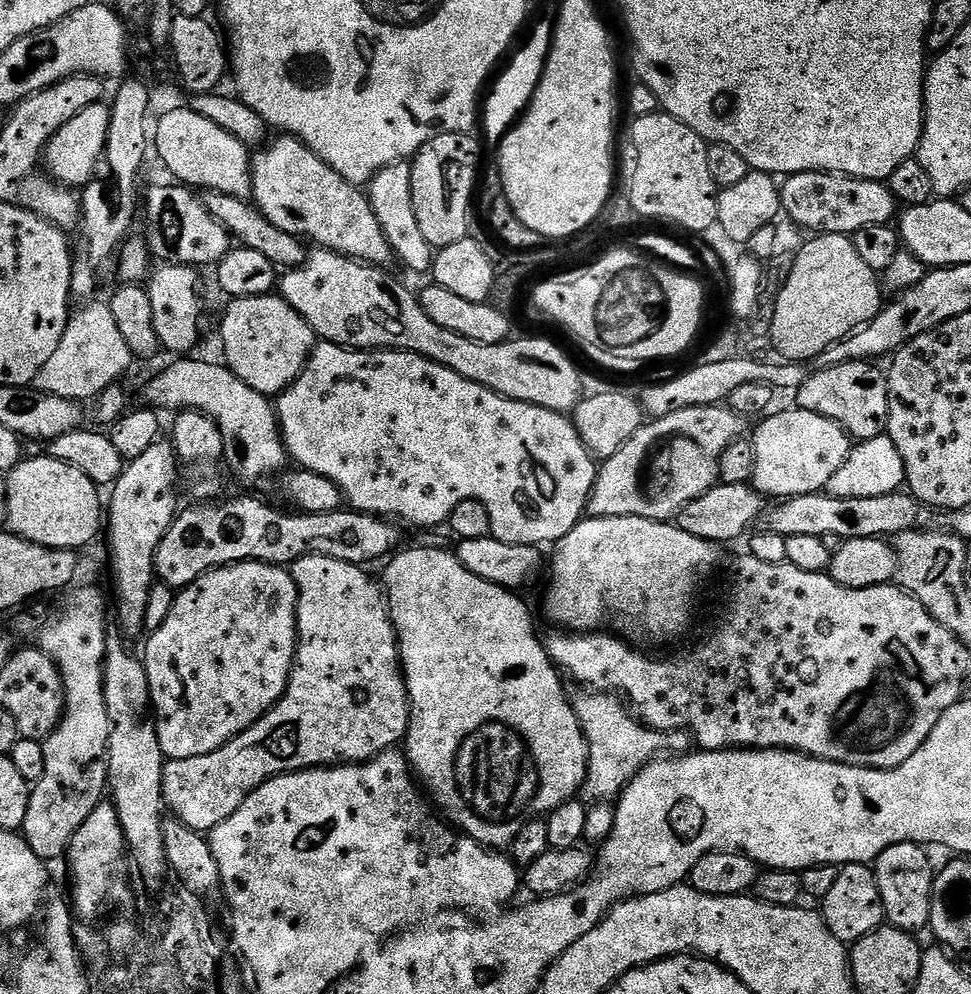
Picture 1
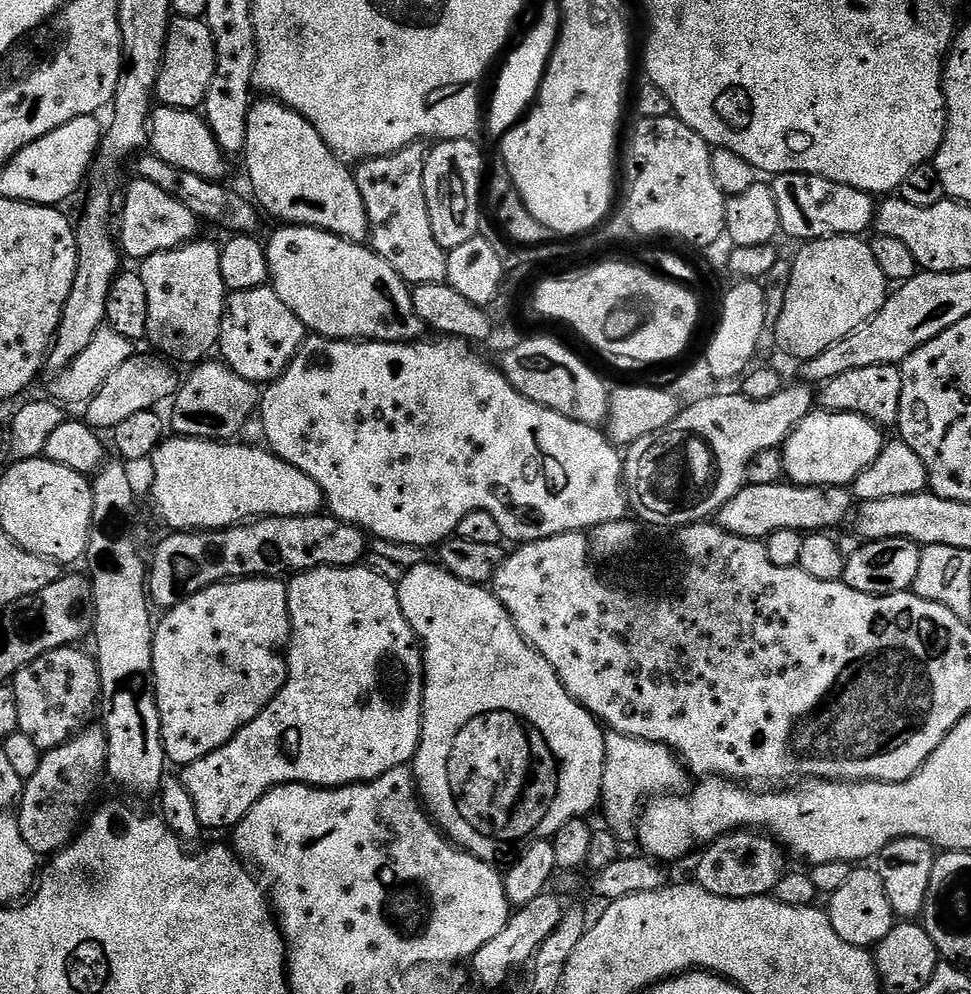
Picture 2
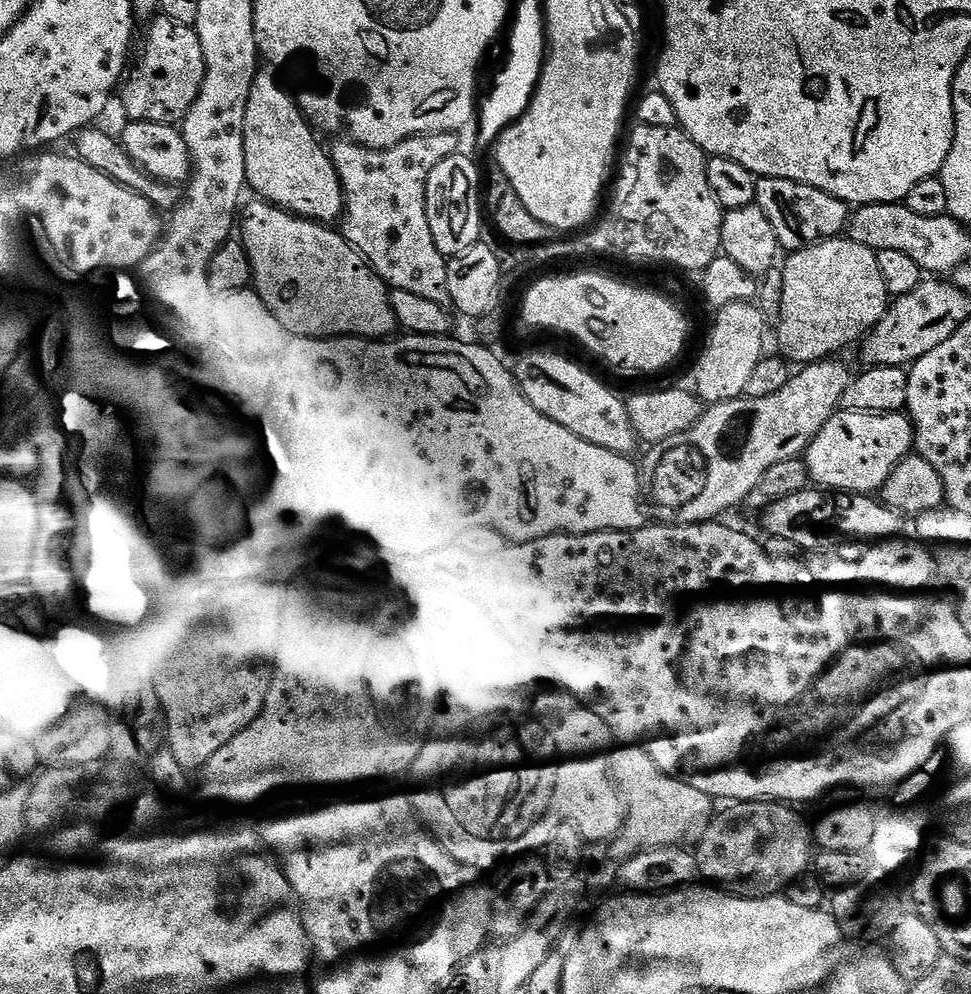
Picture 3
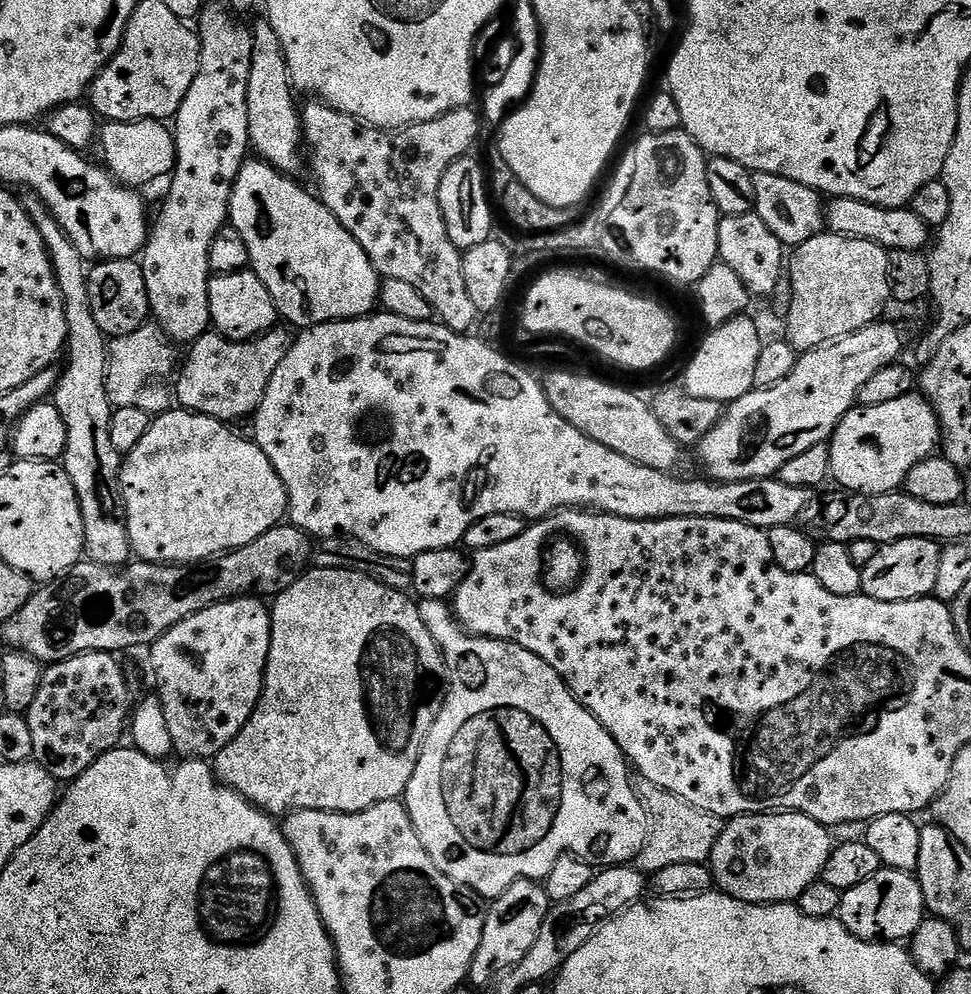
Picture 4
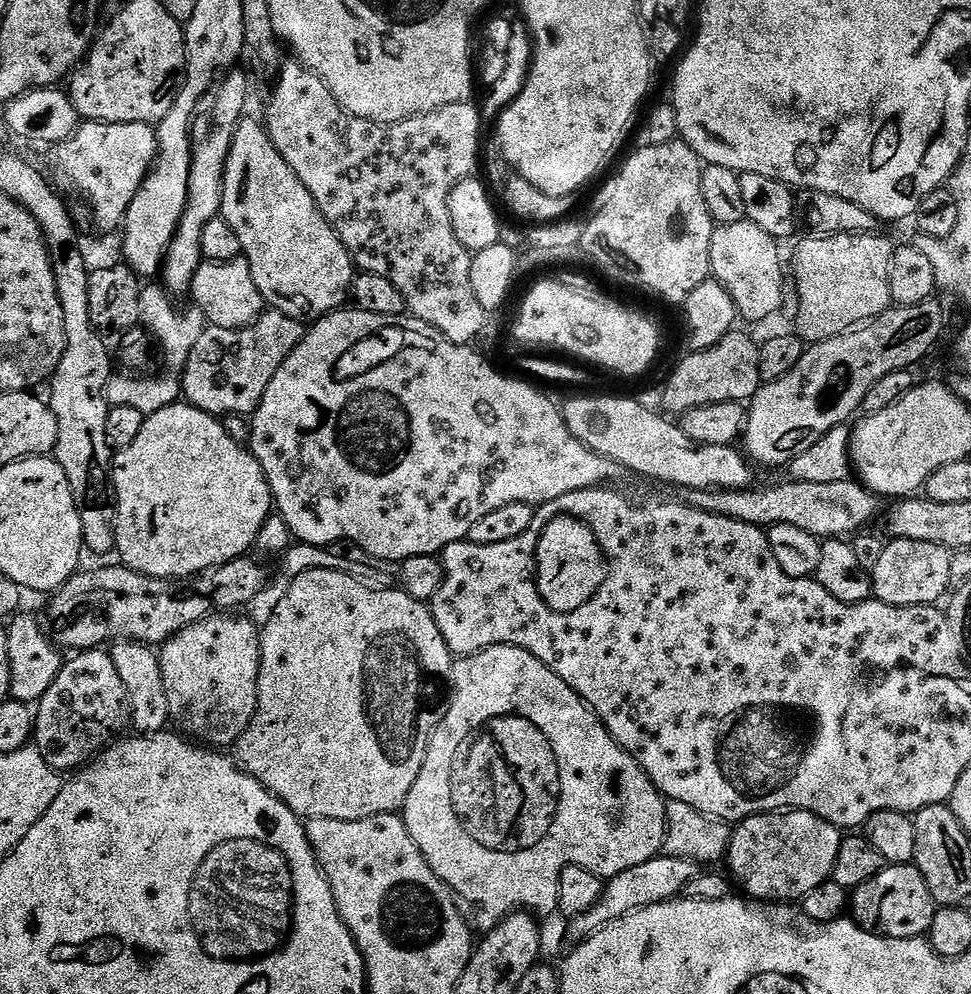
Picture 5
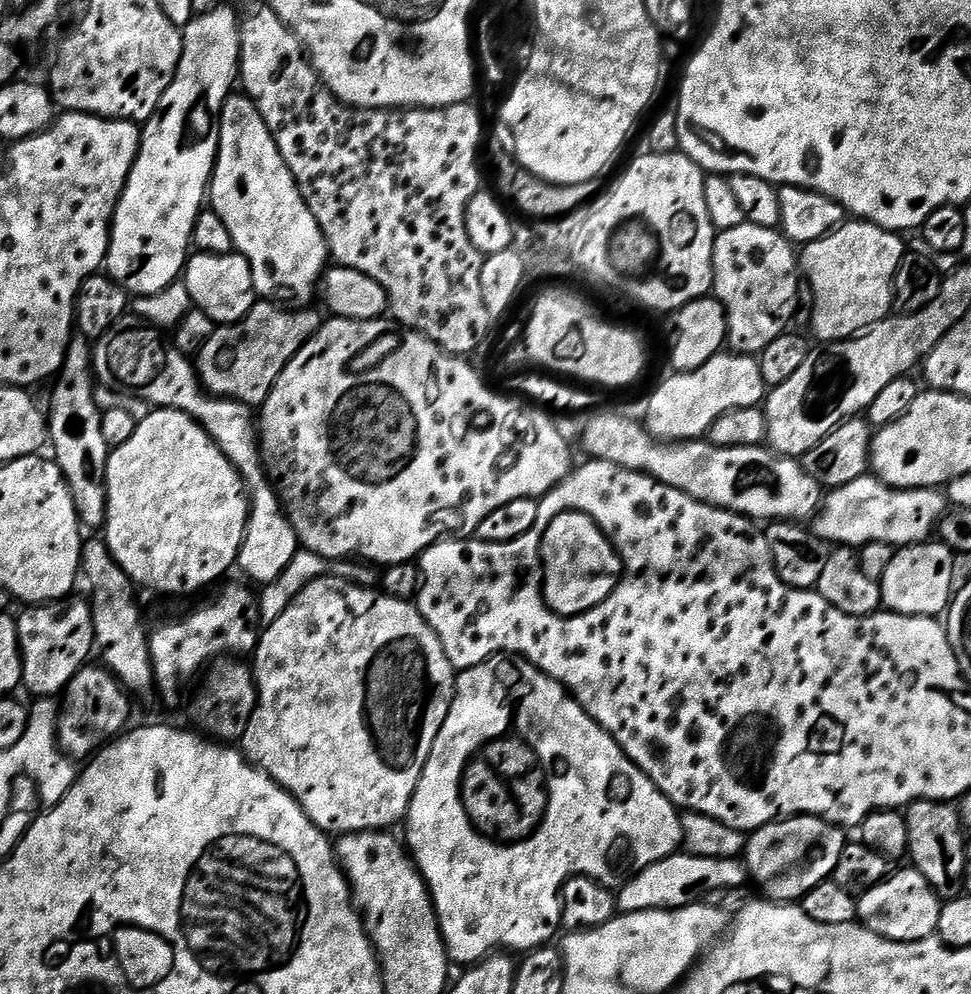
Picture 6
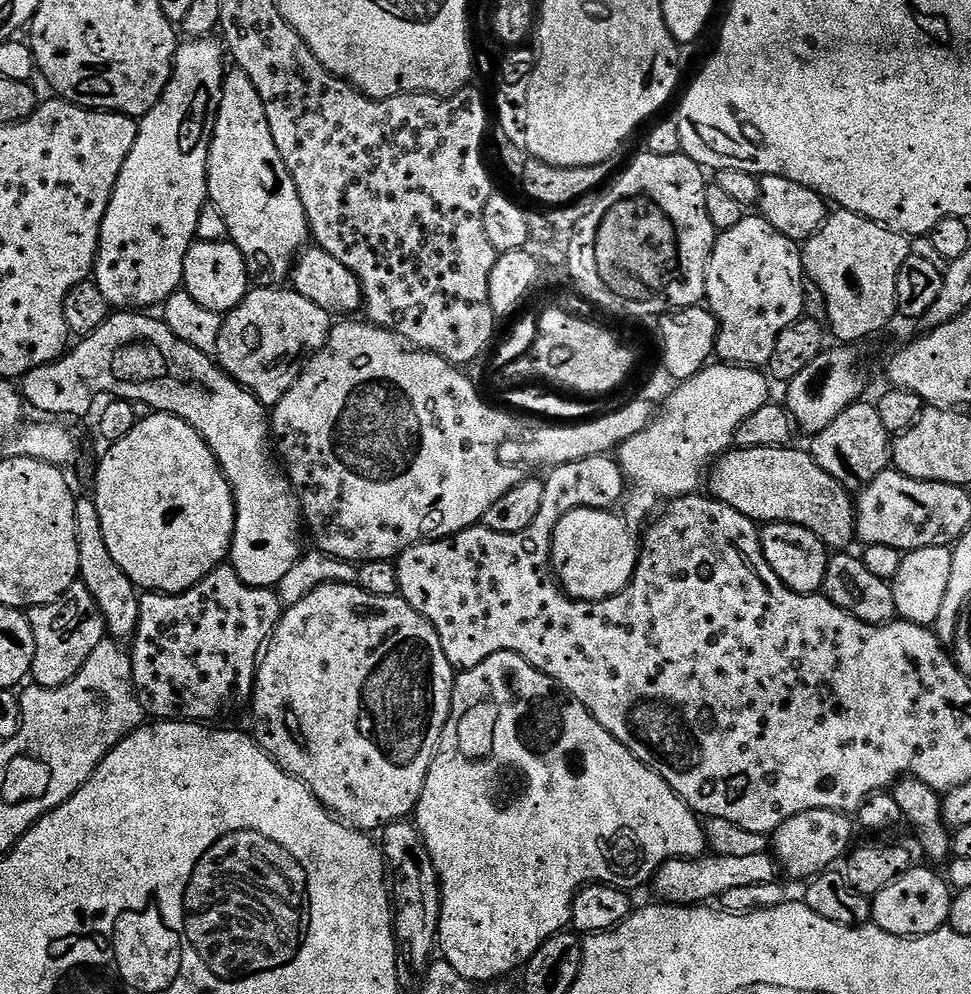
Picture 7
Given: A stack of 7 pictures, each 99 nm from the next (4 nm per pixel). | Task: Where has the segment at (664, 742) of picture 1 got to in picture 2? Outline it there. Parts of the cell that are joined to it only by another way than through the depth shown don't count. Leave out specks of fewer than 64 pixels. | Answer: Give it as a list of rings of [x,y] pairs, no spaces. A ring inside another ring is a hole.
[[[609,731],[604,738],[604,773],[599,803],[602,812],[604,808],[604,820],[608,823],[605,825],[611,831],[623,834],[628,823],[637,819],[643,796],[652,798],[657,794],[683,789],[680,787],[684,784],[684,776],[686,772],[677,753],[665,744],[646,742],[642,738],[627,736],[625,732]]]

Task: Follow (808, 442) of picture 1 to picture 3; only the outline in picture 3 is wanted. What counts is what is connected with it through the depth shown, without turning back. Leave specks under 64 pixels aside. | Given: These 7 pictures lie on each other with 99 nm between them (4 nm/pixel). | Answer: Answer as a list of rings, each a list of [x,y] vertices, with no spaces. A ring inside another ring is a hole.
[[[837,411],[808,443],[806,459],[809,477],[817,485],[833,490],[876,494],[883,489],[894,466],[914,448],[911,419],[903,411]]]

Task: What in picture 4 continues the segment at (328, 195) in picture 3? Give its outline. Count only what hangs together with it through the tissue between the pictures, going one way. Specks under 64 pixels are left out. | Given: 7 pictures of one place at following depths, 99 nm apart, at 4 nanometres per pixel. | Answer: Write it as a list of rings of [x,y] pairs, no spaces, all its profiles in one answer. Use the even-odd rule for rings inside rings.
[[[260,18],[256,25],[251,25],[252,57],[250,58],[250,86],[246,90],[246,110],[248,111],[248,143],[251,151],[259,159],[265,160],[273,168],[285,174],[296,174],[302,164],[302,156],[296,151],[302,148],[302,112],[296,108],[297,97],[288,79],[288,63],[282,50],[282,42],[278,42],[278,34],[274,34],[274,26],[270,26],[267,18]]]

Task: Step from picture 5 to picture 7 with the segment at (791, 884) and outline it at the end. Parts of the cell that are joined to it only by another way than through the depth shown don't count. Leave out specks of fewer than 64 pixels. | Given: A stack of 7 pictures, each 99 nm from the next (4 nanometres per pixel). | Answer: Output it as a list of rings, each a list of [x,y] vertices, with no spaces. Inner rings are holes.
[[[815,808],[814,810],[806,810],[802,814],[792,816],[789,820],[784,820],[782,826],[776,829],[770,840],[770,852],[774,857],[777,865],[792,880],[801,880],[807,882],[822,872],[829,871],[833,867],[835,860],[843,861],[846,853],[853,847],[852,841],[852,824],[854,828],[854,820],[851,815],[835,812],[834,810],[822,810]]]

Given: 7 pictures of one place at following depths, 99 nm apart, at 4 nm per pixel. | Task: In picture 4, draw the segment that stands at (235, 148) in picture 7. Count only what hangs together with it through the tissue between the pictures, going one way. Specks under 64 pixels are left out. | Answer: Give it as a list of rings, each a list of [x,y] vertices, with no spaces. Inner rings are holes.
[[[249,158],[245,160],[242,170],[238,174],[238,178],[234,182],[234,190],[230,198],[230,206],[228,207],[228,218],[231,227],[238,230],[238,234],[242,234],[242,242],[246,242],[246,250],[248,251],[248,263],[251,271],[262,282],[262,286],[266,286],[266,290],[270,294],[272,301],[276,303],[277,313],[281,317],[284,316],[289,320],[289,325],[297,324],[297,329],[303,330],[311,328],[313,324],[329,324],[332,320],[358,320],[362,316],[371,316],[377,311],[378,299],[380,293],[381,275],[377,272],[375,266],[370,262],[370,258],[366,254],[366,250],[362,250],[362,246],[354,239],[346,230],[346,226],[342,226],[342,222],[338,222],[338,218],[334,218],[334,214],[330,214],[330,210],[326,210],[326,206],[311,191],[307,192],[300,184],[295,184],[291,175],[280,172],[273,168],[271,164],[259,158]]]

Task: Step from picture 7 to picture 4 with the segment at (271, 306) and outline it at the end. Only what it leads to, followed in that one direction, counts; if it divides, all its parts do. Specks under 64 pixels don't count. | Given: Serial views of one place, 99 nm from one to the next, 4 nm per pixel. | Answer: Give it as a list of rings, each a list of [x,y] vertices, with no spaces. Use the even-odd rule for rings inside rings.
[[[273,326],[253,340],[228,340],[215,330],[199,336],[187,349],[188,357],[185,360],[183,357],[178,372],[180,381],[176,384],[176,392],[174,388],[174,396],[180,399],[179,407],[225,422],[251,417],[260,407],[270,378],[274,378],[274,370],[278,370],[282,358],[286,358],[294,339],[287,327],[280,327]]]

